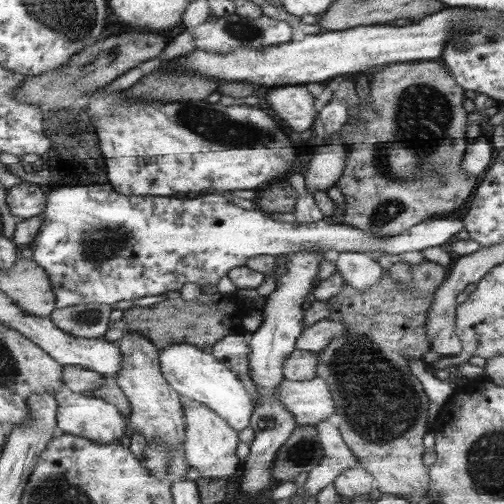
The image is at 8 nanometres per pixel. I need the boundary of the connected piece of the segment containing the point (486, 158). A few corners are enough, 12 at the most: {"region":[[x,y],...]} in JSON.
{"region":[[485,131],[469,143],[465,175],[485,175],[495,162],[496,146]]}

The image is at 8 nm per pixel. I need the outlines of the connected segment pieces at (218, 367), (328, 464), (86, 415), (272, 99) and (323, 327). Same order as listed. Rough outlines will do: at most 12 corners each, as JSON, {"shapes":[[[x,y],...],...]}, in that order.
{"shapes":[[[193,344],[160,351],[180,395],[216,410],[238,431],[256,409],[242,377]],[[340,427],[319,429],[323,458],[307,472],[305,497],[316,496],[360,464]],[[67,391],[59,432],[111,444],[125,436],[114,404]],[[306,85],[269,90],[262,103],[298,137],[319,117]],[[321,320],[305,328],[301,350],[320,353],[346,333],[339,320]]]}

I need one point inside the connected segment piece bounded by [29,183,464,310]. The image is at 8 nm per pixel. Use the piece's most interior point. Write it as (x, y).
(99, 246)

